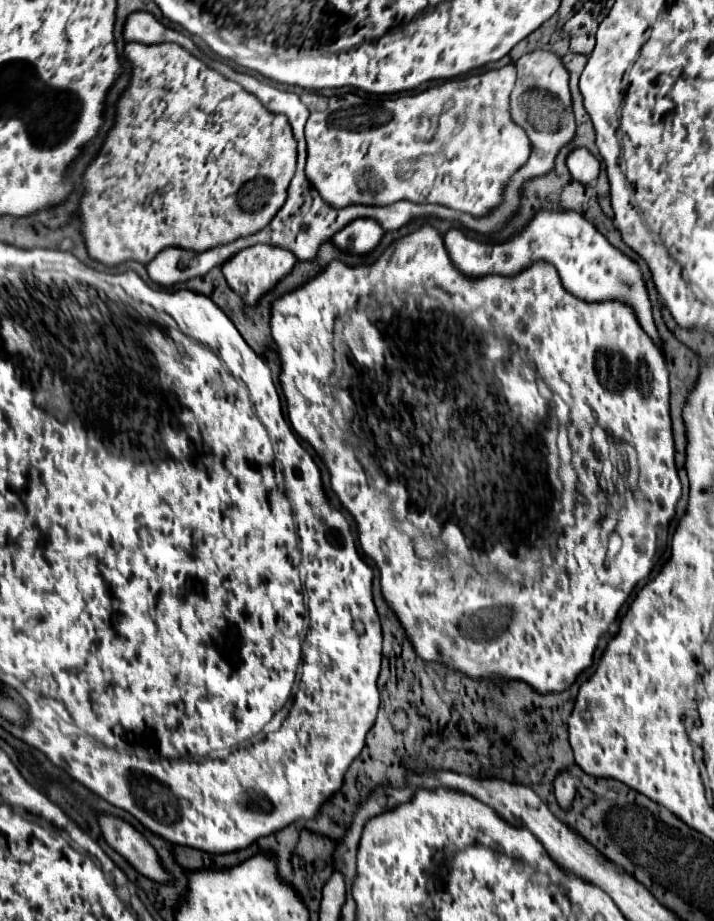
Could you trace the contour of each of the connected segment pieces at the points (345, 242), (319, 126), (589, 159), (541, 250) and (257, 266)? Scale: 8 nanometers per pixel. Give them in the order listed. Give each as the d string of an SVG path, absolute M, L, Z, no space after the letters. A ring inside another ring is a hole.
M353 219L353 223L345 225L337 235L333 235L333 243L343 251L353 251L355 255L365 255L373 251L383 237L383 229L375 219Z
M515 63L471 77L447 81L419 95L399 97L395 101L361 101L353 93L331 99L315 93L301 95L301 101L311 111L305 127L309 153L305 171L313 187L333 207L389 205L407 199L419 204L445 205L477 217L491 211L503 199L503 185L529 159L531 143L509 115Z
M577 147L567 155L567 169L579 183L593 183L599 175L599 161L585 147Z
M535 211L533 219L523 231L495 245L469 239L459 229L449 229L445 233L445 247L455 267L467 277L485 277L491 273L515 275L521 271L521 267L525 269L529 267L529 263L543 259L555 265L563 287L569 289L579 299L583 301L619 299L627 305L631 303L631 307L637 311L641 327L661 347L661 339L653 325L651 303L639 267L621 251L617 251L583 215L577 215L575 211Z
M265 243L241 249L231 261L225 261L221 265L223 275L229 283L229 287L249 305L255 305L261 295L265 295L267 291L271 291L275 287L275 283L279 279L283 279L285 275L289 275L289 271L293 269L293 265L297 263L297 257L291 251L285 251L281 247L269 247Z

